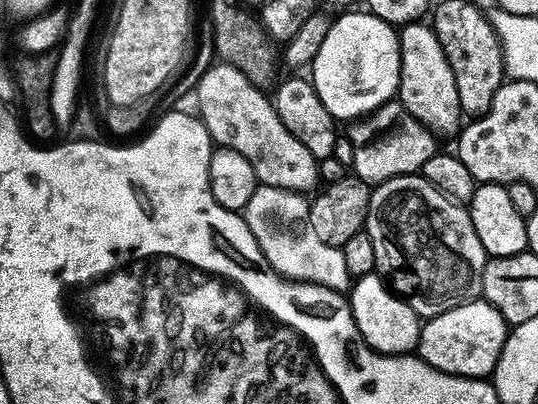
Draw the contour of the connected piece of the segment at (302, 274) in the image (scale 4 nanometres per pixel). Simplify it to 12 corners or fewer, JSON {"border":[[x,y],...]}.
{"border":[[263,184],[244,215],[279,276],[351,287],[303,193]]}

